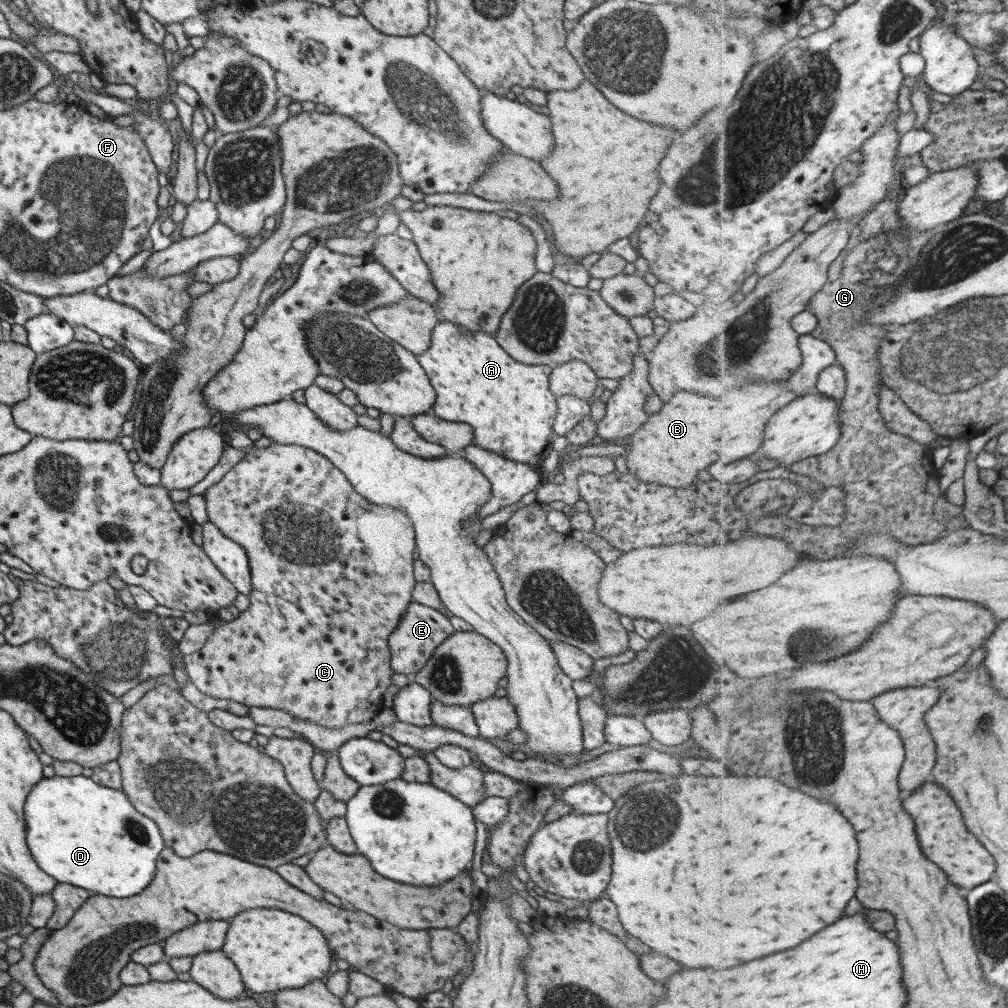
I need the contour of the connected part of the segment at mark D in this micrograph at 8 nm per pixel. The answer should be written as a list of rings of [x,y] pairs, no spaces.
[[[81,775],[43,777],[33,784],[25,798],[25,842],[35,863],[41,871],[53,876],[57,882],[71,884],[92,893],[125,898],[141,892],[155,876],[155,858],[164,846],[156,824],[148,816],[139,814],[124,792],[120,789],[105,788],[90,777]]]

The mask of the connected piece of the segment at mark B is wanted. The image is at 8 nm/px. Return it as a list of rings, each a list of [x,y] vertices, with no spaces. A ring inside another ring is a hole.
[[[777,380],[735,388],[727,398],[703,398],[691,392],[673,394],[659,412],[648,414],[645,423],[630,434],[625,457],[629,474],[643,482],[686,485],[711,462],[731,464],[761,451],[771,416],[799,398],[790,390],[787,381]]]

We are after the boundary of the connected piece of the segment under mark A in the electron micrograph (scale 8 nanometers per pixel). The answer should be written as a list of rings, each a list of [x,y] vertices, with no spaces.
[[[447,320],[438,321],[430,336],[429,348],[416,355],[435,393],[430,413],[447,422],[465,422],[473,430],[473,445],[495,452],[507,460],[537,466],[539,457],[549,448],[553,419],[557,404],[549,391],[548,378],[551,367],[525,366],[513,362],[497,344],[495,338],[483,332],[468,332]]]

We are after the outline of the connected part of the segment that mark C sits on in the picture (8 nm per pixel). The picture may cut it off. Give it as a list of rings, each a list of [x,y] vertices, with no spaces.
[[[271,442],[264,448],[253,446],[243,458],[225,472],[219,481],[213,483],[202,494],[205,500],[205,514],[223,536],[239,544],[247,554],[251,576],[251,592],[247,595],[249,607],[231,622],[220,622],[214,626],[204,646],[189,655],[182,656],[182,664],[188,678],[199,692],[213,699],[233,700],[246,707],[274,708],[283,710],[300,720],[313,722],[324,728],[340,728],[347,724],[366,724],[382,709],[383,691],[391,683],[393,669],[387,639],[397,627],[405,608],[411,602],[411,592],[416,584],[413,576],[414,561],[411,554],[415,548],[414,528],[401,511],[387,506],[377,506],[357,494],[343,473],[318,452],[296,444]]]

